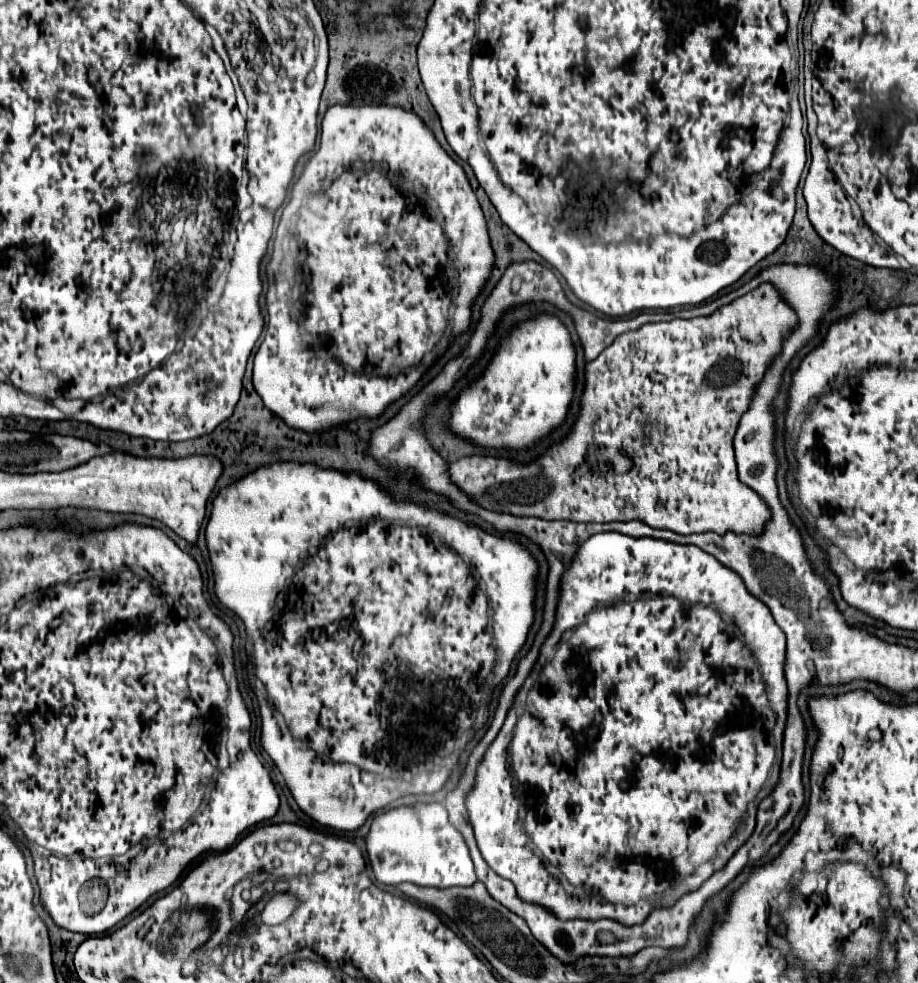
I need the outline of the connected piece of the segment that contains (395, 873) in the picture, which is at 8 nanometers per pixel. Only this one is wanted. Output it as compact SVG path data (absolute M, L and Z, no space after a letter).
M416 805L416 807L400 807L392 809L374 819L368 843L366 843L368 859L376 881L382 885L398 885L398 883L416 883L424 887L470 887L476 883L470 851L464 843L464 837L456 827L452 827L444 805Z

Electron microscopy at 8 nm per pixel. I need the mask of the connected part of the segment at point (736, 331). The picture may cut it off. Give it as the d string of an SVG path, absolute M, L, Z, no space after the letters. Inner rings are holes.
M770 283L760 285L758 289L750 291L748 295L742 295L740 299L716 309L708 317L696 317L696 319L674 319L668 323L648 323L642 325L638 331L628 331L622 333L610 347L606 347L596 361L590 361L584 369L584 391L580 399L580 411L576 415L576 421L572 423L570 431L554 445L550 445L536 461L530 465L522 465L512 459L504 457L464 457L458 459L456 463L450 465L450 475L452 481L464 489L470 497L474 497L484 509L492 511L502 511L502 513L512 513L512 515L524 515L524 517L540 517L540 519L568 519L568 521L592 521L592 523L608 523L608 521L644 521L646 525L654 529L670 529L680 535L690 535L690 533L702 533L702 531L714 531L718 535L724 535L726 531L734 533L750 533L758 535L770 517L768 507L764 501L744 483L740 483L738 473L736 473L736 461L734 461L734 447L732 447L732 437L736 433L736 425L740 421L740 415L748 409L750 397L754 387L760 383L766 367L772 363L780 349L780 335L786 335L792 331L796 325L796 315L794 311L786 305L785 301L778 297L776 289L772 289ZM606 447L616 447L628 461L630 465L626 471L614 471L608 463L604 463L602 457L596 457L594 451L604 451Z

